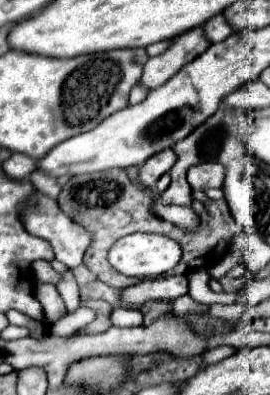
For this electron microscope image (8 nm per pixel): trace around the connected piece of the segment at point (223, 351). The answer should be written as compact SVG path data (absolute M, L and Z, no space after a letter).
M219 346L219 348L213 348L213 350L203 352L203 358L201 358L203 368L207 368L207 366L211 366L211 364L217 364L217 362L225 360L225 358L231 356L233 352L235 352L235 348L229 348L229 346Z

